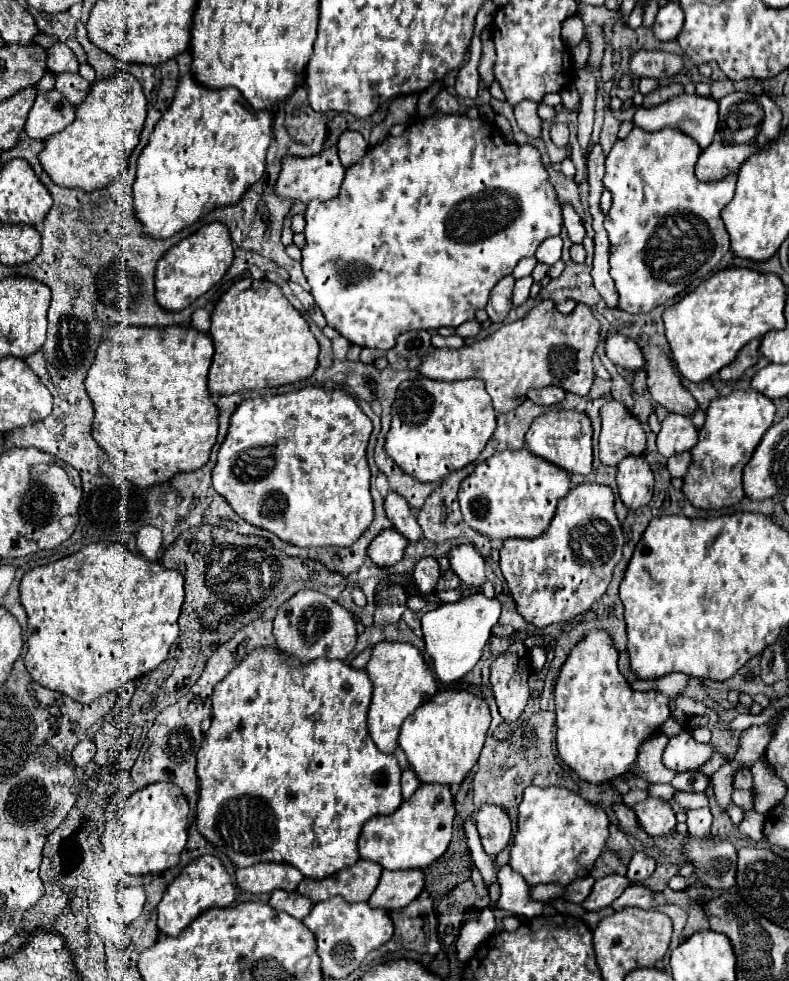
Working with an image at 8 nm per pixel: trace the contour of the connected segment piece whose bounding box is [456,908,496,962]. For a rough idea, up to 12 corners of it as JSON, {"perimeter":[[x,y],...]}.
{"perimeter":[[484,908],[464,922],[456,940],[462,962],[494,932],[496,910]]}

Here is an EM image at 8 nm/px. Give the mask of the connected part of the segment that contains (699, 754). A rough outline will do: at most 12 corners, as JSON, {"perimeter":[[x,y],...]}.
{"perimeter":[[686,730],[672,736],[662,762],[678,772],[696,772],[712,756]]}

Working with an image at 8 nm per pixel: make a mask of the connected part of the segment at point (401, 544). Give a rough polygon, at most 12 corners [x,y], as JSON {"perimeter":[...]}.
{"perimeter":[[394,528],[382,530],[368,556],[378,566],[404,558],[408,538]]}

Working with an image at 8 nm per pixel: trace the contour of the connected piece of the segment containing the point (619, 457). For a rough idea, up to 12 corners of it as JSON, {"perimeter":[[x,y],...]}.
{"perimeter":[[610,400],[600,410],[600,460],[642,456],[642,424]]}

